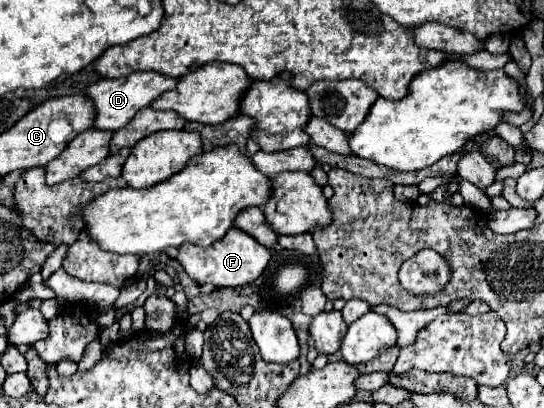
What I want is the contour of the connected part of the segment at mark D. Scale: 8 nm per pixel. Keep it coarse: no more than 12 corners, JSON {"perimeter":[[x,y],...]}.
{"perimeter":[[157,72],[85,88],[99,130],[123,128],[177,84]]}

